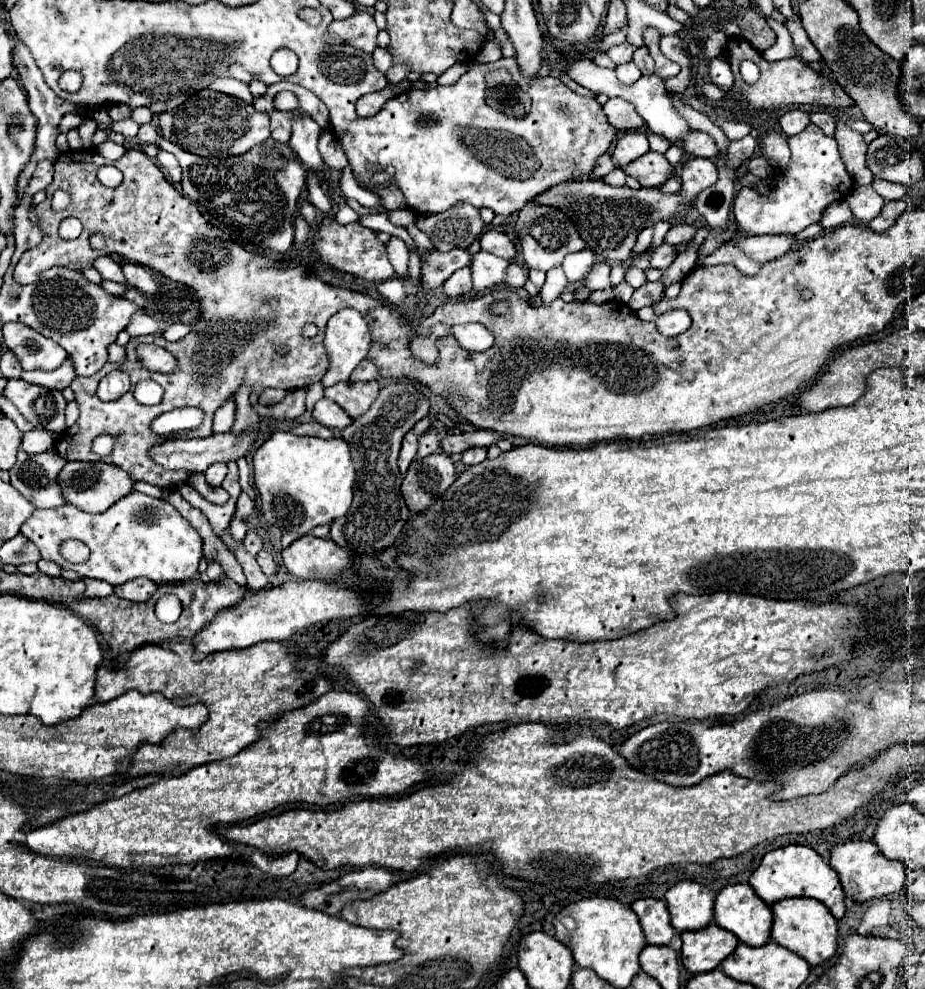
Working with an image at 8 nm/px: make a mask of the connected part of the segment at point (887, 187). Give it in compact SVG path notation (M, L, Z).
M874 179L872 187L874 187L874 191L878 191L884 197L884 201L896 201L896 199L906 199L908 197L908 187L906 185Z

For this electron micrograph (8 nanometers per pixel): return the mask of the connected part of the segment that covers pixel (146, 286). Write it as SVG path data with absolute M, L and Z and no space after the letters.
M124 263L124 275L126 275L126 281L136 287L140 293L150 293L150 295L156 295L160 293L160 285L154 281L154 277L150 275L150 271L142 265L134 265L134 263Z

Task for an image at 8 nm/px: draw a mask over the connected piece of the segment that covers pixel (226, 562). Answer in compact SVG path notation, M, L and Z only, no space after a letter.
M214 535L214 539L204 541L204 557L208 563L218 563L222 565L222 569L226 571L226 577L234 579L238 585L247 587L247 580L242 573L240 563L236 561L236 557L232 555L232 551L220 541L220 537Z

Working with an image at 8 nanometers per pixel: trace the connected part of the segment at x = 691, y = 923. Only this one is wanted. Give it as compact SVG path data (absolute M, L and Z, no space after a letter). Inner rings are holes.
M680 881L666 893L666 905L676 931L698 931L714 921L714 893L696 883Z

